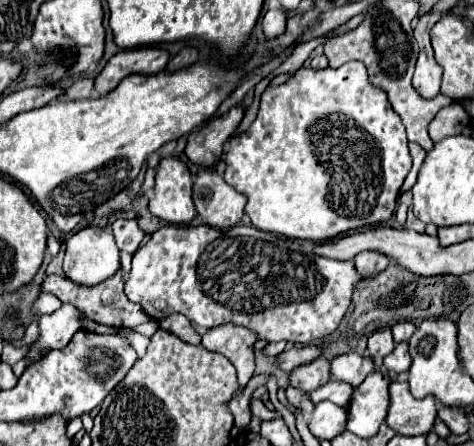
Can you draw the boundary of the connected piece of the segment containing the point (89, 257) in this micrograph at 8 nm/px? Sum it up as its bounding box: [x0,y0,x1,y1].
[64,226,120,286]

